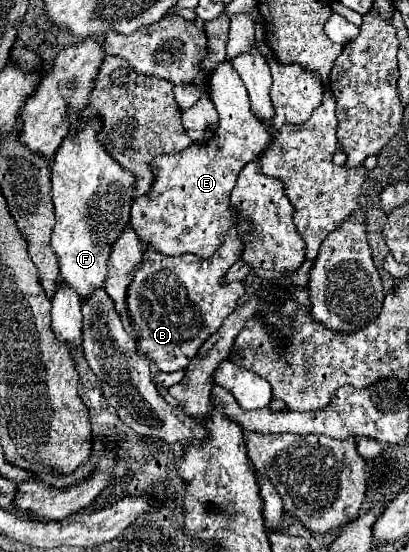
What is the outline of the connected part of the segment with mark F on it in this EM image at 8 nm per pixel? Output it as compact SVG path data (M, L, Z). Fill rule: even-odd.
M93 120L83 126L75 138L63 138L55 152L51 182L53 206L57 224L51 236L51 248L59 256L61 280L77 290L81 298L89 296L93 288L103 286L107 278L107 256L115 236L129 222L131 192L135 178L123 172L97 140L99 122Z

